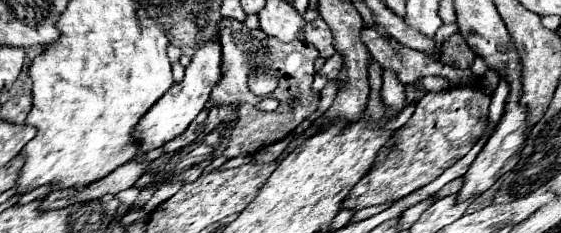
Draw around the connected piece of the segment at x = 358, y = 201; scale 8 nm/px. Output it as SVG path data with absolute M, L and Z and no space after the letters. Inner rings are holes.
M453 85L439 93L427 93L417 103L411 119L381 147L373 167L349 191L341 209L359 211L369 205L393 203L437 179L483 137L489 127L489 103L491 95L481 85Z

